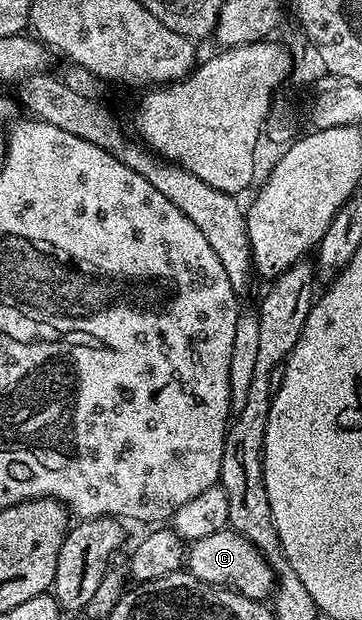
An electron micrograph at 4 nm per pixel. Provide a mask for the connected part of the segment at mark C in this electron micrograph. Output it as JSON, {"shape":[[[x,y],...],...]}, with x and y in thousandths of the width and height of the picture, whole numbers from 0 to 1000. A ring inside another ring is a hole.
{"shape":[[[635,853],[536,871],[514,884],[511,915],[555,937],[599,947],[635,947],[641,953],[663,953],[691,966],[746,968],[765,945],[760,919],[740,911],[738,900],[680,866]]]}

